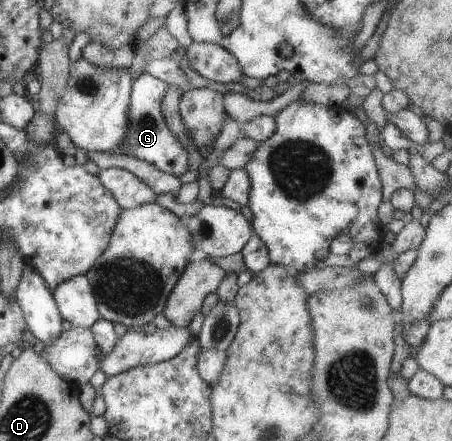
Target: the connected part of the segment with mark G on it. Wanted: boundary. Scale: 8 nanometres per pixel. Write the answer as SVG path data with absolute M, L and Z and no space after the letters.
M148 73L138 75L131 82L129 105L127 110L128 128L123 142L111 153L124 153L135 159L147 162L158 170L178 177L188 170L188 157L183 145L169 130L161 113L161 98L166 92L167 84Z

